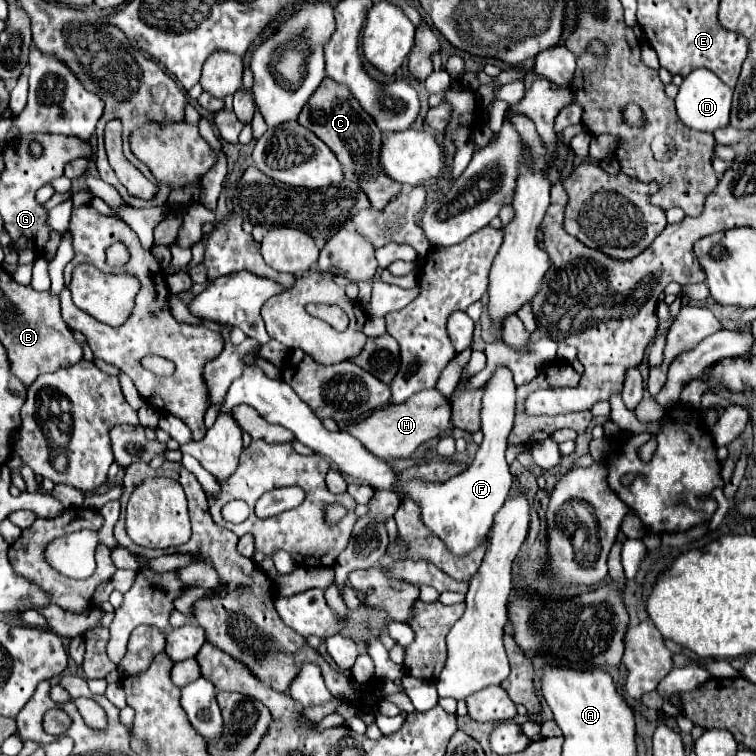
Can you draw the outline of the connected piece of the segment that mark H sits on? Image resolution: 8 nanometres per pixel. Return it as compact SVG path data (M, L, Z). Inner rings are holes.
M429 389L417 393L403 405L389 405L385 409L371 413L367 419L343 429L349 431L353 437L357 437L373 455L391 461L391 459L407 459L421 443L441 437L449 427L451 427L449 399L441 395L439 389Z

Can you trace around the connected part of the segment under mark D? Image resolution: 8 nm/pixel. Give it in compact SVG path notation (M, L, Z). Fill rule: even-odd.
M695 69L693 73L689 73L683 79L683 83L679 87L679 95L675 97L677 115L683 121L683 125L687 125L691 129L715 131L715 129L729 125L731 97L733 97L733 91L719 77L715 77L715 73L711 73L707 69Z

